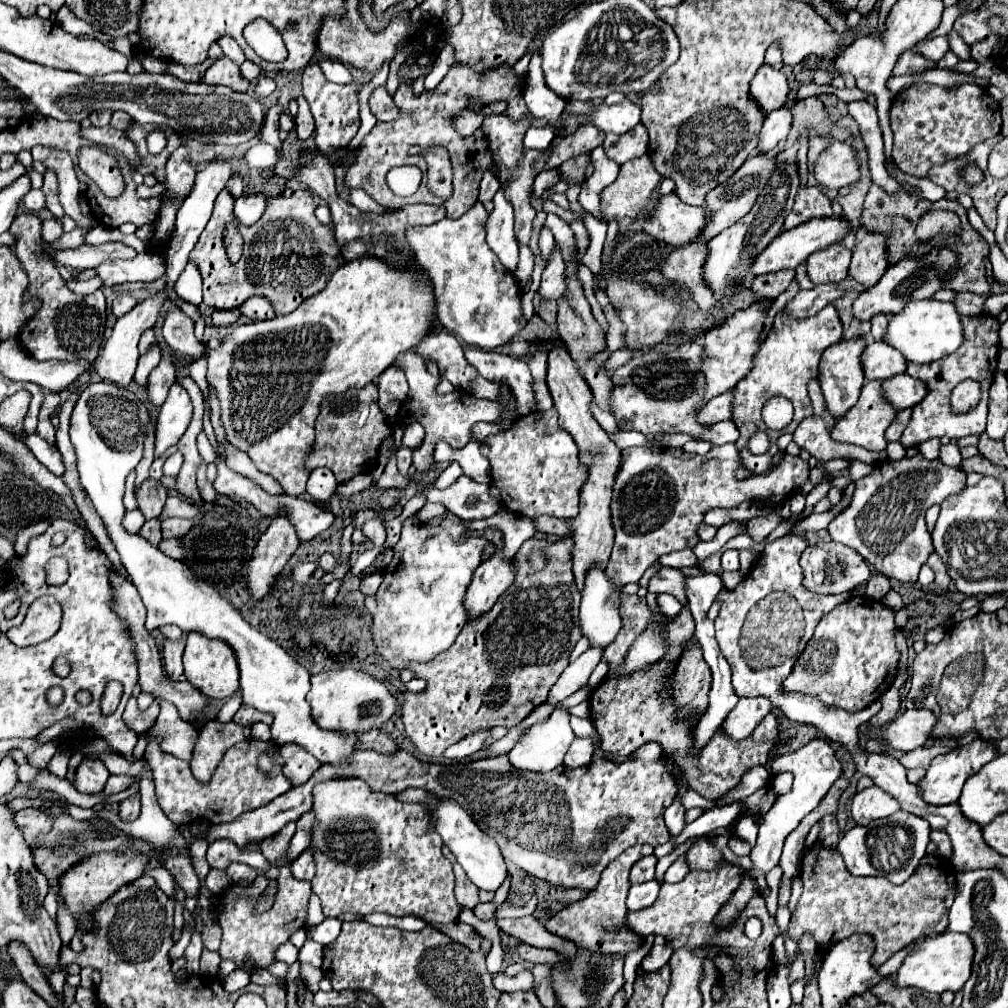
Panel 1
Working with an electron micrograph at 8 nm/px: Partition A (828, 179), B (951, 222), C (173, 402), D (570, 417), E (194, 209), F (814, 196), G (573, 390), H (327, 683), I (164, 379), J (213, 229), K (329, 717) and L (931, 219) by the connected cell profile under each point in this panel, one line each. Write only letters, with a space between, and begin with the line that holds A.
A
B L
C
D G
E
F
H K
I
J

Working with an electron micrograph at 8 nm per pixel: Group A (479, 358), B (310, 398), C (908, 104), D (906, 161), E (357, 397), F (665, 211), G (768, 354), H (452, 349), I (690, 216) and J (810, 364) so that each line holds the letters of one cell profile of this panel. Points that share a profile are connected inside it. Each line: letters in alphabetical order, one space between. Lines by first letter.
A
B
C D
E
F I
G J
H

